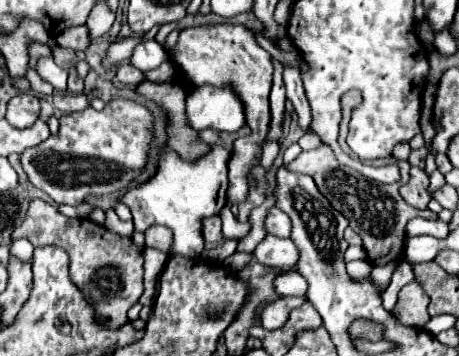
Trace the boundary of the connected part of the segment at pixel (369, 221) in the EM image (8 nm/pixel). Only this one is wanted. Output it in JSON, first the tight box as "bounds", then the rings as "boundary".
{"bounds":[286,144,438,264],"boundary":[[[320,144],[314,150],[302,152],[294,162],[290,162],[286,168],[294,170],[294,172],[302,172],[302,174],[310,174],[316,180],[318,190],[330,200],[330,204],[342,214],[346,216],[346,220],[350,222],[350,228],[356,230],[356,234],[360,234],[360,238],[364,240],[364,248],[368,252],[368,260],[372,264],[386,264],[392,258],[398,258],[402,254],[404,248],[404,236],[406,236],[406,222],[420,216],[420,218],[438,218],[438,214],[434,214],[432,210],[416,210],[412,206],[408,206],[404,202],[404,198],[400,196],[398,188],[408,182],[410,174],[410,164],[408,160],[398,160],[402,178],[396,184],[380,184],[376,180],[364,178],[362,174],[358,174],[356,170],[350,170],[342,164],[338,164],[332,148],[328,144]]]}

